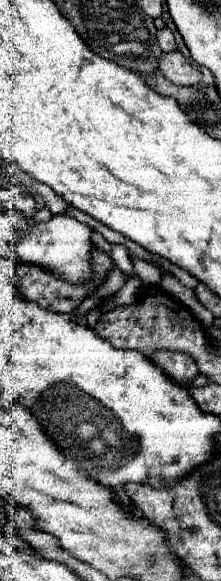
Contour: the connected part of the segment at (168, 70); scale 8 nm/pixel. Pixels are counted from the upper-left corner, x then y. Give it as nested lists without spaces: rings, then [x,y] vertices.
[[[179,51],[163,53],[159,59],[159,71],[175,85],[197,85],[201,81],[201,73]]]

